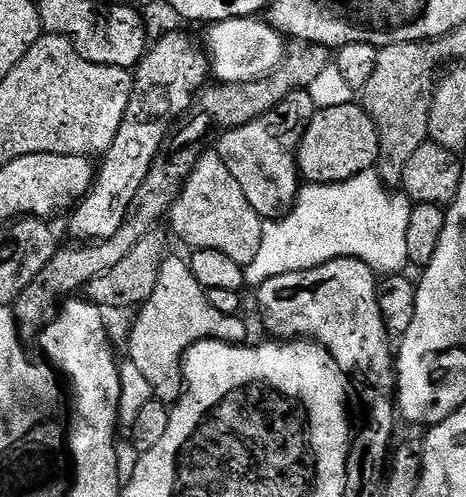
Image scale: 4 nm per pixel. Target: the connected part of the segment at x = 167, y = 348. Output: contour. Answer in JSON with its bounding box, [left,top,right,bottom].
[131,257,249,404]

